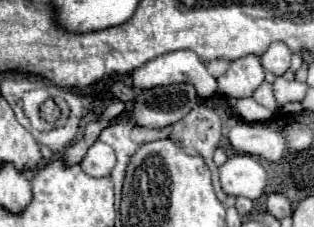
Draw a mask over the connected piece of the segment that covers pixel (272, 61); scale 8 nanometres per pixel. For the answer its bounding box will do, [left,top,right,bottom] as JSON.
[260,43,290,75]

